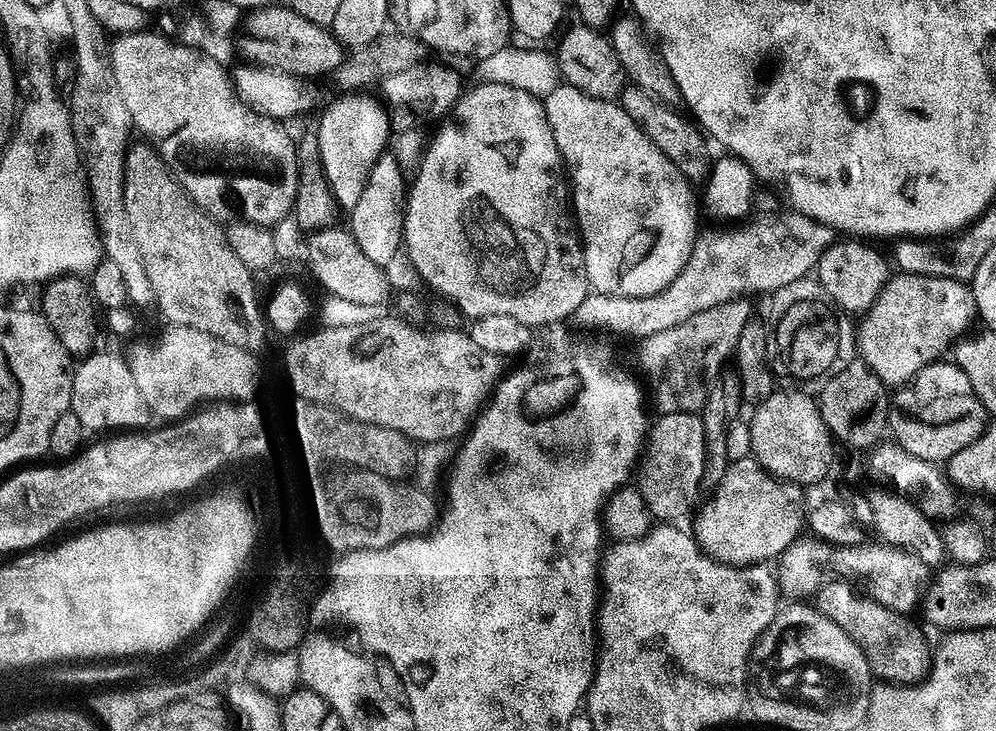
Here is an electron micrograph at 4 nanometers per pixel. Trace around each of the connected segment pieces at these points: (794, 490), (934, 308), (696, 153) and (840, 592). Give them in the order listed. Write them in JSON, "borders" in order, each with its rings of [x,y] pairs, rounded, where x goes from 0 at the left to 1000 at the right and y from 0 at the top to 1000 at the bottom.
{"borders":[[[[755,624],[736,629],[730,637],[715,680],[702,691],[697,706],[697,732],[703,754],[720,772],[734,772],[737,777],[778,767],[804,732],[803,721],[808,721],[808,669],[772,651]]],[[[913,372],[897,376],[882,402],[880,412],[870,423],[869,431],[871,434],[861,443],[859,457],[862,491],[866,492],[874,509],[896,534],[919,521],[922,510],[931,498],[941,497],[947,488],[944,486],[952,475],[955,477],[969,458],[967,454],[982,438],[978,402],[969,384],[919,378]]],[[[632,114],[624,122],[620,141],[624,150],[629,150],[629,156],[633,156],[633,161],[637,161],[645,183],[649,183],[649,189],[653,189],[653,194],[657,194],[657,200],[661,200],[661,205],[665,205],[665,211],[669,211],[669,216],[673,216],[673,222],[681,227],[681,233],[692,249],[703,254],[710,248],[713,239],[712,193],[708,182],[690,157],[682,159],[679,155],[682,152],[676,144],[666,142],[660,131],[645,123],[637,114]]],[[[835,796],[828,800],[824,814],[818,819],[818,830],[825,840],[829,840],[829,845],[833,845],[838,854],[845,856],[845,862],[849,862],[851,871],[863,885],[865,895],[869,895],[869,906],[873,911],[877,926],[893,936],[915,938],[924,934],[932,923],[934,912],[934,881],[932,886],[932,876],[928,871],[927,862],[918,850],[912,848],[916,845],[909,839],[894,834],[874,818],[865,821],[853,804],[854,800],[849,796]]]]}

